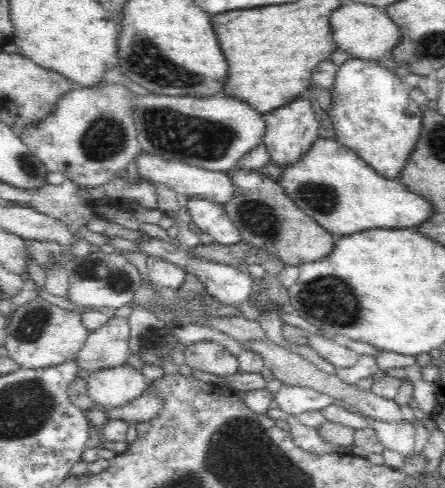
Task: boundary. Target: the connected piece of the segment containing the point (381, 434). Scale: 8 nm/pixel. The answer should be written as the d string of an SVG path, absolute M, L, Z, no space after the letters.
M360 411L356 412L356 414L360 414L368 422L368 427L375 431L376 437L386 449L396 451L396 453L403 456L414 451L416 443L414 442L415 428L413 422L402 419L402 421L390 423L389 421L380 421L368 417L360 413Z

